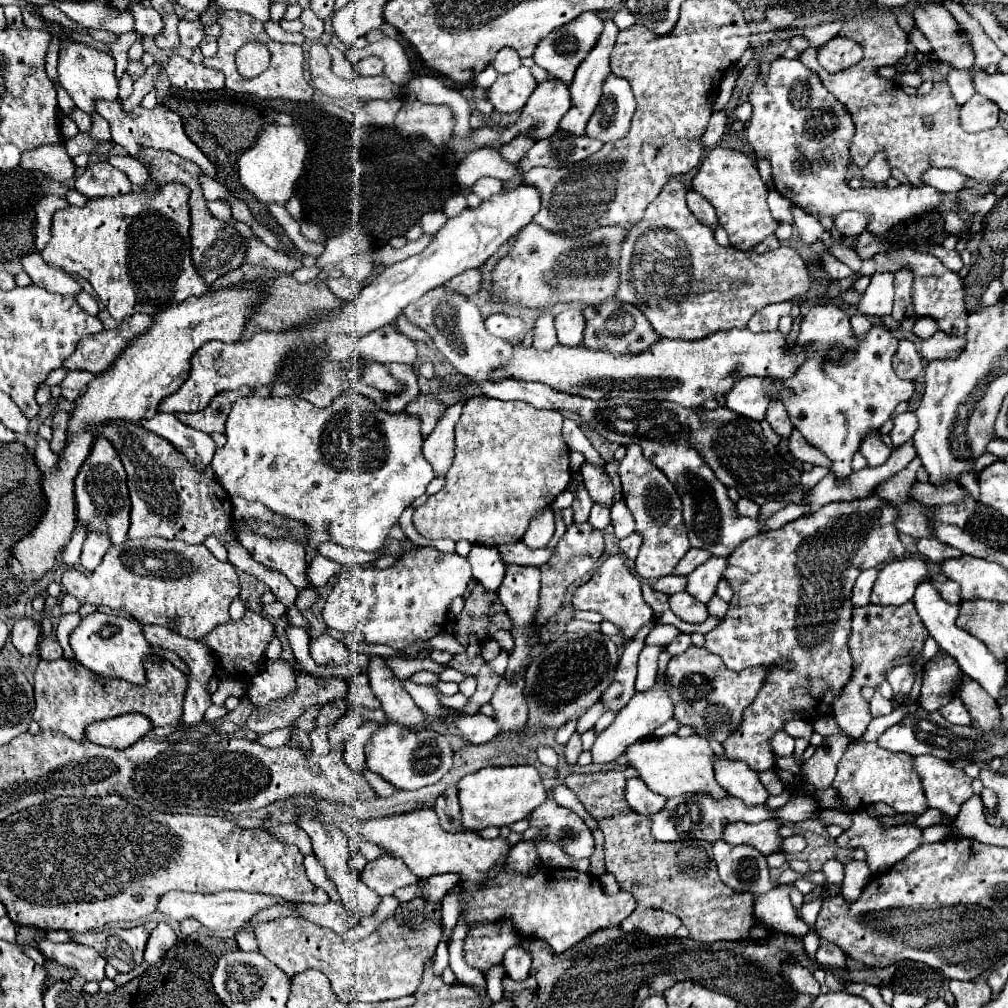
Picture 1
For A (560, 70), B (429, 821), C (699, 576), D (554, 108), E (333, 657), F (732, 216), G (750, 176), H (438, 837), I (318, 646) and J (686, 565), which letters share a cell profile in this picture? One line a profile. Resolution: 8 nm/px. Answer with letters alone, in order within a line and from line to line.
A
B H
C
D
E I
F G
J

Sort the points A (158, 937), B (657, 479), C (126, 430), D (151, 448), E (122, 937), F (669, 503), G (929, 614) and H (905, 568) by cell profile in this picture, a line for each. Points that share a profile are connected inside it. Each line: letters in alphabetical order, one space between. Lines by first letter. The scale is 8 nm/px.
A
B F
C D
E
G
H

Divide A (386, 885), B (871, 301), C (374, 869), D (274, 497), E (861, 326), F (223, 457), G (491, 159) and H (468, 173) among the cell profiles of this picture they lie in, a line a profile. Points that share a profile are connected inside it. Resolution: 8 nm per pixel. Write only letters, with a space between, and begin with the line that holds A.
A C
B
D F
E
G H

